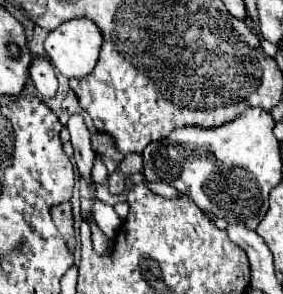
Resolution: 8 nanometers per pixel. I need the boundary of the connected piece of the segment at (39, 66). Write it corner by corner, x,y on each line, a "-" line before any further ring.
34,57
32,65
30,65
30,79
32,79
36,91
38,91
42,97
54,97
56,87
58,87
58,81
56,81
54,67
50,65
48,59

